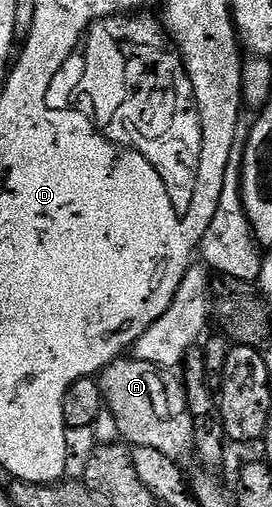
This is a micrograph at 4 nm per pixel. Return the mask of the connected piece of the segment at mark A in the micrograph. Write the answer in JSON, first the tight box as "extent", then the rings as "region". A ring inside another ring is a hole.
{"extent":[99,357,194,461],"region":[[[122,357],[105,366],[99,382],[105,407],[114,415],[120,438],[126,444],[155,449],[155,453],[165,456],[166,460],[181,461],[194,450],[193,422],[187,409],[184,382],[169,375],[172,374],[168,370],[154,363]]]}

